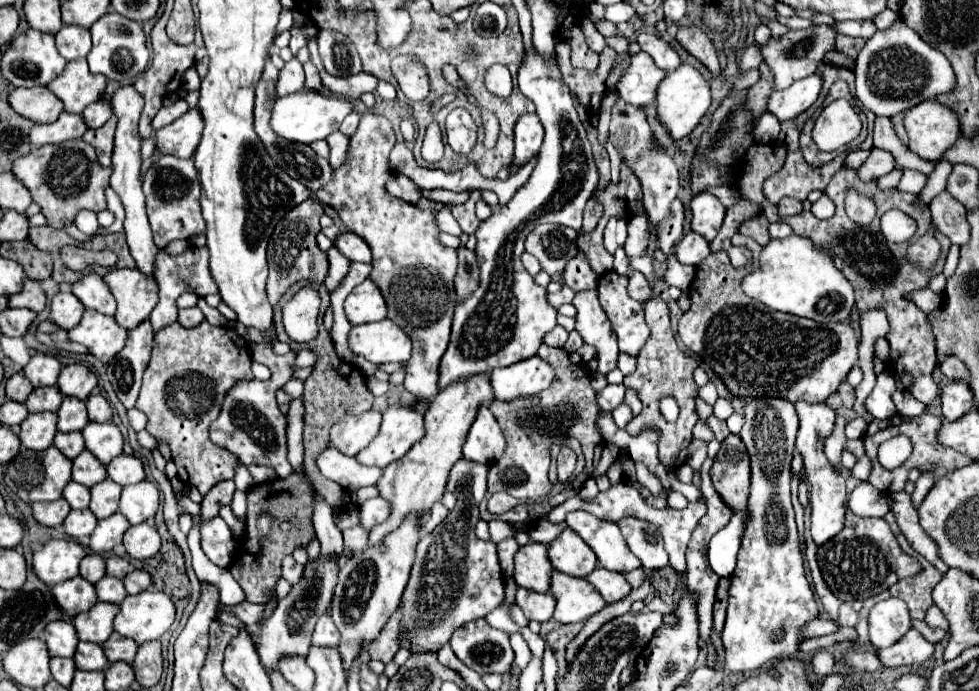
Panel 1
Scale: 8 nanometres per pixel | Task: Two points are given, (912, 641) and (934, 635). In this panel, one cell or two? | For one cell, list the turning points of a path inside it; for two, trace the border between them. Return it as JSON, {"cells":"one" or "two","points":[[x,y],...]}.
{"cells":"two","points":[[912,628],[916,629],[916,631],[918,631],[918,633],[920,633],[920,635],[922,635],[924,639],[926,639],[926,641],[935,644]]}

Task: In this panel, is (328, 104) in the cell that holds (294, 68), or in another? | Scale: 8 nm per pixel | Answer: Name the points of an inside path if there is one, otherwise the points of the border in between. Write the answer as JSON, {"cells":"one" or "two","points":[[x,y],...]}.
{"cells":"two","points":[[277,98],[285,97],[292,93],[297,93],[298,91],[301,91],[305,88]]}

